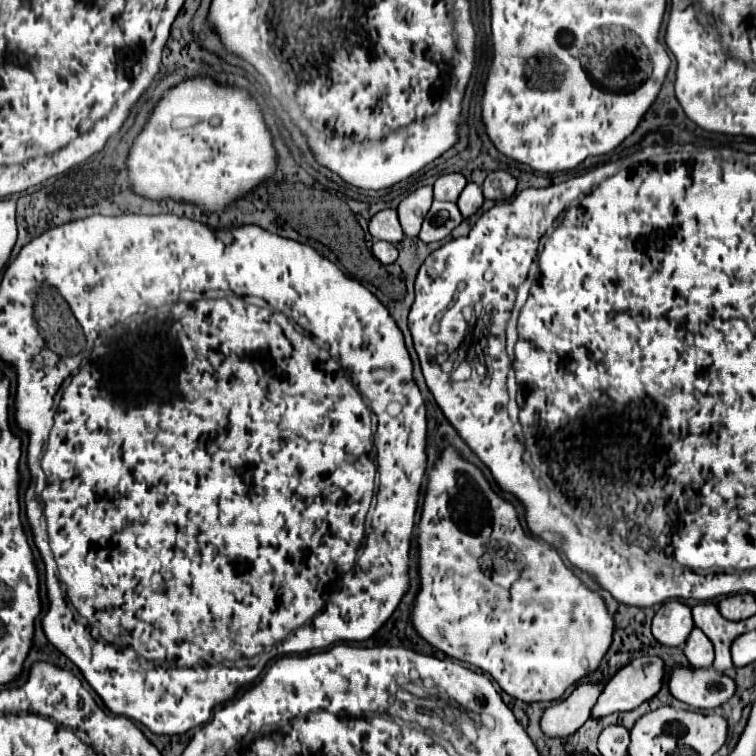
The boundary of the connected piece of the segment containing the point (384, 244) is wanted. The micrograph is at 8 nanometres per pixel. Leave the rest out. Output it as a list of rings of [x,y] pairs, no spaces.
[[[374,241],[372,253],[374,253],[374,257],[376,257],[380,263],[384,263],[384,265],[394,263],[394,261],[398,259],[396,247],[394,247],[392,243],[388,243],[388,241]]]

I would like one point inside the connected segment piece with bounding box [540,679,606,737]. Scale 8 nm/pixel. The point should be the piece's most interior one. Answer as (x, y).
(569, 715)

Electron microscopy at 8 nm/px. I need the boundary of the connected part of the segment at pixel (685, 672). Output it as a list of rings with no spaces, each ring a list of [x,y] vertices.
[[[676,667],[672,669],[668,685],[678,701],[696,709],[716,709],[736,693],[734,679],[716,673],[712,667],[698,671]]]

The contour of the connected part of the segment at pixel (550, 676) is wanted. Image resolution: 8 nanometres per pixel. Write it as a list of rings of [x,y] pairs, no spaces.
[[[454,447],[442,453],[430,473],[418,541],[420,593],[412,623],[430,645],[490,673],[508,695],[526,703],[562,697],[570,685],[600,665],[614,631],[602,597],[578,581],[554,547],[522,529],[512,505],[498,497],[482,471],[464,461]]]

